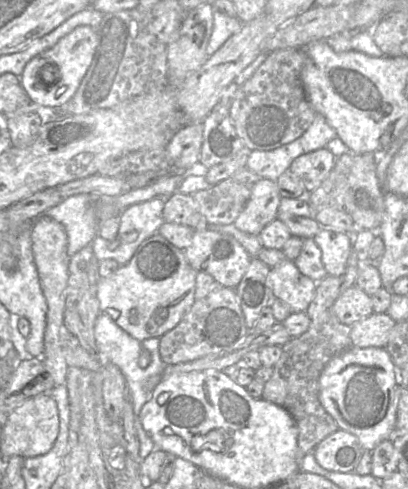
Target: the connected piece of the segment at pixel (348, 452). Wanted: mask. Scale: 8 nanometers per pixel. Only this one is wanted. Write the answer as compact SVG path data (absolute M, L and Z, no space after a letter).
M339 429L322 440L313 452L323 469L351 473L358 466L364 451L355 435Z

